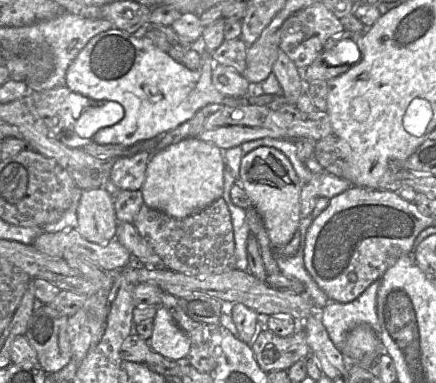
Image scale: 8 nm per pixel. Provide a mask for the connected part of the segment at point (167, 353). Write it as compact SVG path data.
M159 305L153 321L153 333L148 341L151 349L170 360L176 361L186 358L191 348L190 338L187 333L176 324L169 311Z

